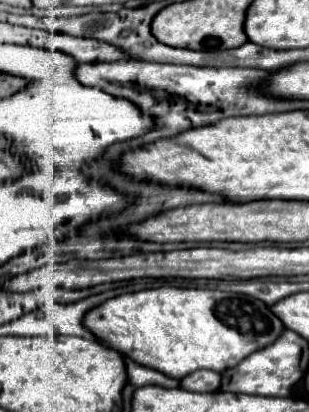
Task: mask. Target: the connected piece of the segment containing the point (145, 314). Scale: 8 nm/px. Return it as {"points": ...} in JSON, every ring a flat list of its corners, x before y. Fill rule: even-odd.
{"points":[[153,288,121,294,91,308,83,324,115,352,177,380,201,368,215,372,233,368,245,356,273,344,283,332,281,320,261,300,197,288]]}

